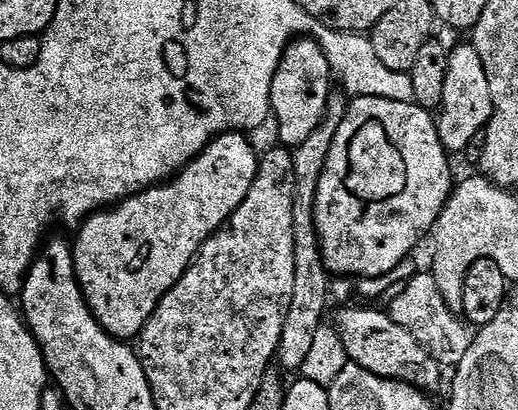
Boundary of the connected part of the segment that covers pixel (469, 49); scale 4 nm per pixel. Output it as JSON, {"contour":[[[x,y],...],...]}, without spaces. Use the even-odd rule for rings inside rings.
{"contour":[[[471,43],[458,44],[457,48],[450,52],[447,83],[443,83],[443,103],[437,121],[441,142],[450,154],[461,153],[476,137],[478,140],[482,136],[491,118],[493,100],[483,59],[479,59],[479,51],[475,51]]]}

